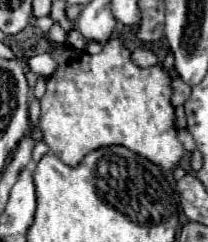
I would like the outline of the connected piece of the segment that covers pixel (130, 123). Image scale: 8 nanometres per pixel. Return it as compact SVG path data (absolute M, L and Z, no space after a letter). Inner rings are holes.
M110 38L100 54L88 54L84 50L74 50L66 44L56 44L52 50L52 56L58 60L56 72L48 78L46 94L40 100L42 104L42 114L40 114L40 128L44 134L44 142L50 148L50 154L58 156L64 164L76 166L88 152L102 148L102 146L112 146L112 144L122 144L128 150L152 160L156 166L162 170L172 170L180 158L186 154L182 144L178 142L178 134L174 130L174 106L170 102L172 98L172 76L164 66L152 66L142 70L140 66L134 64L132 52L122 44L118 38ZM80 64L88 64L86 72L78 76ZM72 78L82 78L78 80L80 84L76 86L76 92L70 96L70 100L62 98L60 94L60 82L72 80Z

